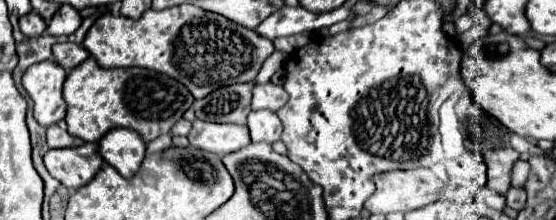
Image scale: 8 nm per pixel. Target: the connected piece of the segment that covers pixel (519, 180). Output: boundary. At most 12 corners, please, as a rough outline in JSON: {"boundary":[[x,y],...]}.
{"boundary":[[516,161],[512,187],[522,189],[530,173],[526,161]]}

